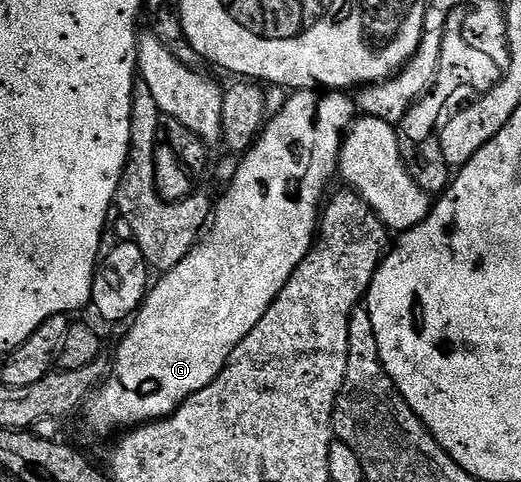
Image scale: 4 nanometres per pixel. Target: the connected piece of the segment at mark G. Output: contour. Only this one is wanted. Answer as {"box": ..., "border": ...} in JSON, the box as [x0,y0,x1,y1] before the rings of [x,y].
{"box":[85,89,356,435],"border":[[[298,89],[291,95],[294,96],[275,115],[273,112],[269,116],[268,122],[262,128],[262,134],[255,139],[249,151],[239,158],[236,177],[229,180],[227,187],[230,188],[223,193],[222,200],[219,203],[217,200],[216,206],[212,211],[212,222],[209,224],[208,230],[173,269],[165,272],[159,278],[162,279],[159,283],[157,280],[147,290],[141,307],[138,308],[132,322],[129,324],[129,326],[131,325],[130,332],[123,337],[122,344],[119,345],[118,352],[114,355],[114,367],[112,363],[106,378],[102,380],[100,386],[91,394],[85,404],[86,423],[92,430],[99,431],[100,434],[104,435],[108,431],[120,427],[122,427],[121,429],[133,429],[143,423],[164,419],[166,416],[172,415],[174,410],[185,399],[200,393],[200,389],[210,387],[212,381],[216,381],[216,377],[232,357],[236,345],[240,345],[240,341],[244,341],[244,337],[248,337],[248,333],[252,333],[252,329],[256,329],[260,317],[264,317],[264,313],[272,305],[272,301],[276,301],[280,289],[284,289],[284,285],[290,280],[292,273],[297,271],[298,266],[302,264],[304,257],[313,247],[320,226],[320,208],[328,195],[326,186],[329,185],[330,178],[333,175],[335,178],[338,171],[338,155],[342,152],[344,133],[350,130],[350,125],[356,118],[356,103],[351,96],[350,99],[346,96],[349,94],[343,93],[338,89],[326,89],[323,91],[318,89]]]}

